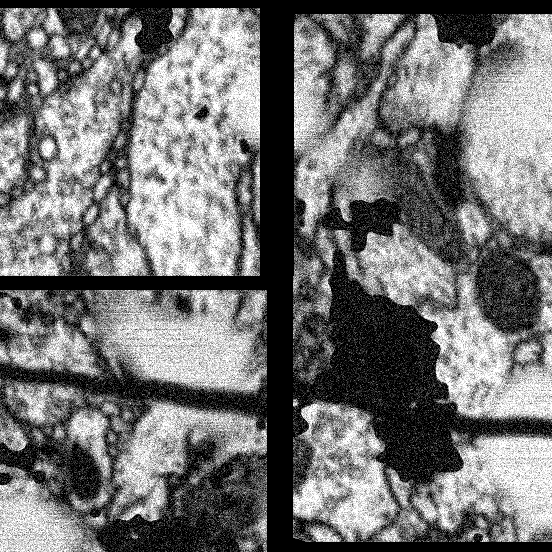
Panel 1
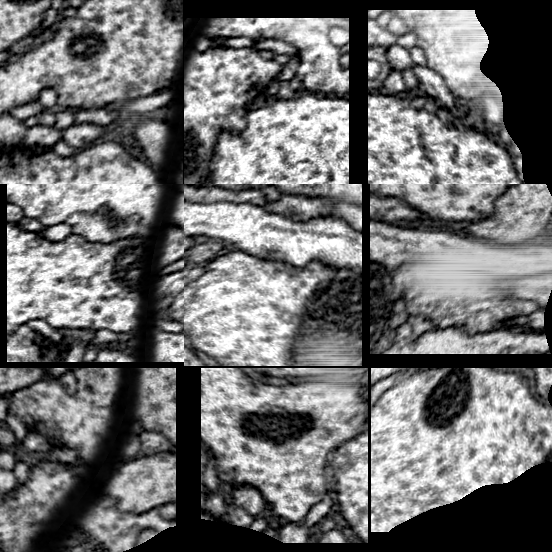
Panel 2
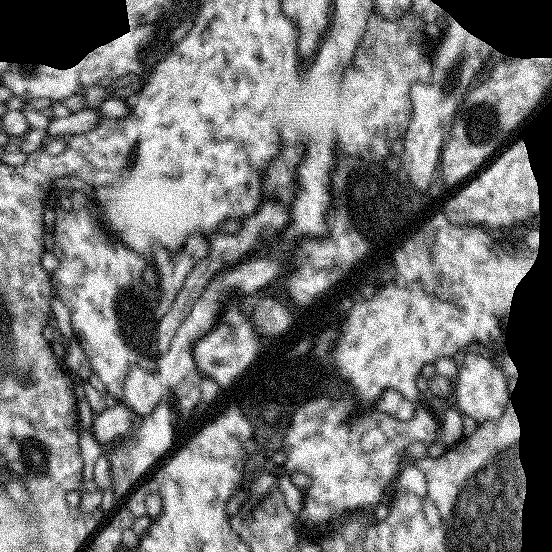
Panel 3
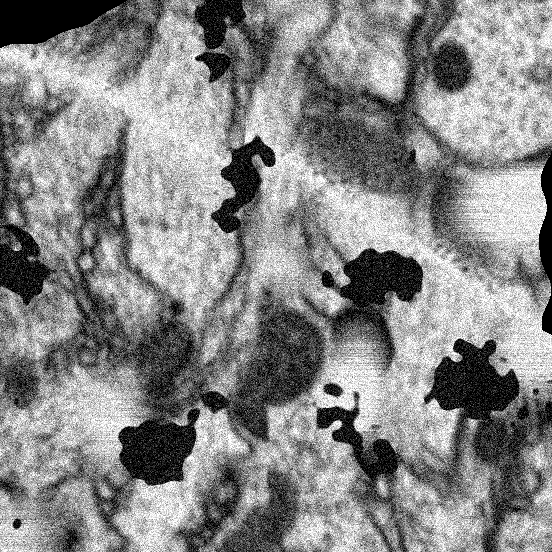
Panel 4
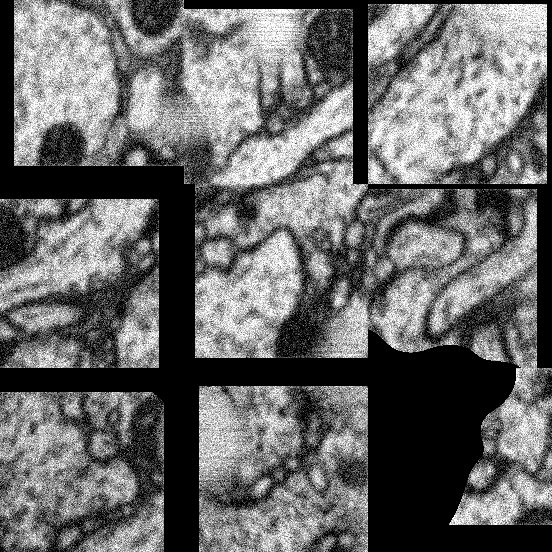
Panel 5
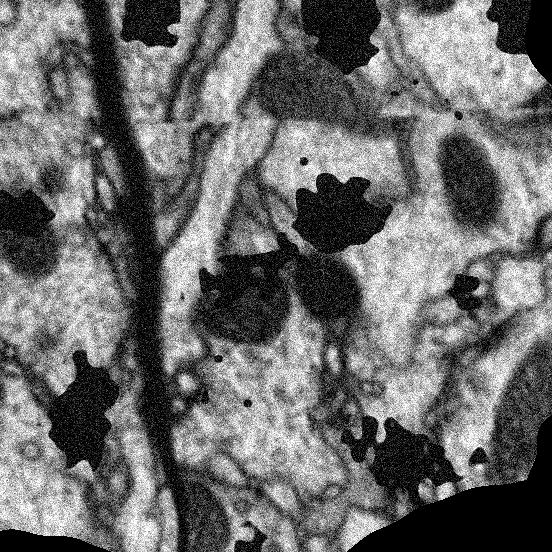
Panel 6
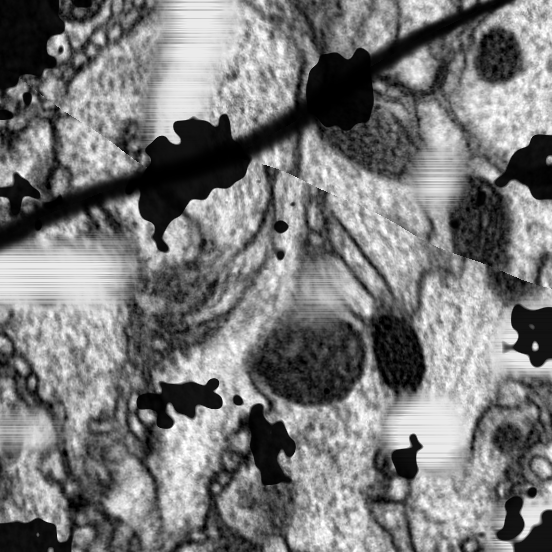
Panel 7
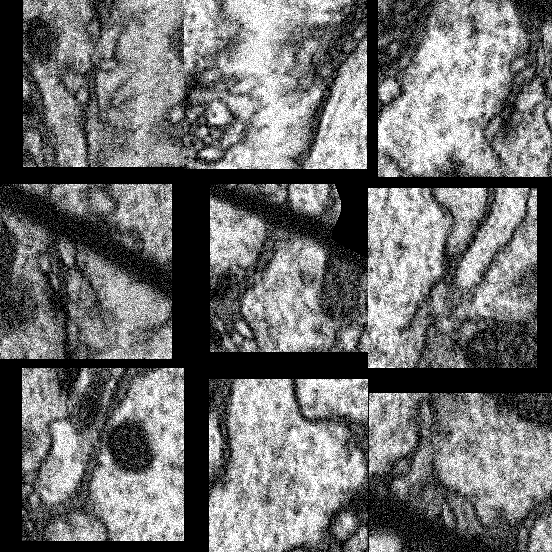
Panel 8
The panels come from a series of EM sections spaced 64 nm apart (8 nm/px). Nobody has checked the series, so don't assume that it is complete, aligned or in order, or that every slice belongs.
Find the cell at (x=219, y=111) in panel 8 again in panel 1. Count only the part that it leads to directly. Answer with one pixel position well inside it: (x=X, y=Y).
(x=59, y=48)

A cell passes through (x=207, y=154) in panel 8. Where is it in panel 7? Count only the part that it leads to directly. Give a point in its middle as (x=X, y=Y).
(x=52, y=89)

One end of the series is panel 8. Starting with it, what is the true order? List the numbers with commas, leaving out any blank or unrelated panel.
8, 3, 2, 6, 5, 7, 4, 1

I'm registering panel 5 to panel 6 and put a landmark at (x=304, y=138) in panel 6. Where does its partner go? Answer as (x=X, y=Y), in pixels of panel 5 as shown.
(x=220, y=123)

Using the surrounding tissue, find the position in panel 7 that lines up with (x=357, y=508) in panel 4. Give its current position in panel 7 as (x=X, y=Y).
(x=367, y=513)

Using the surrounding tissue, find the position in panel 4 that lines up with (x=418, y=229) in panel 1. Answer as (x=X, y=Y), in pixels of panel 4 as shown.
(x=372, y=181)

